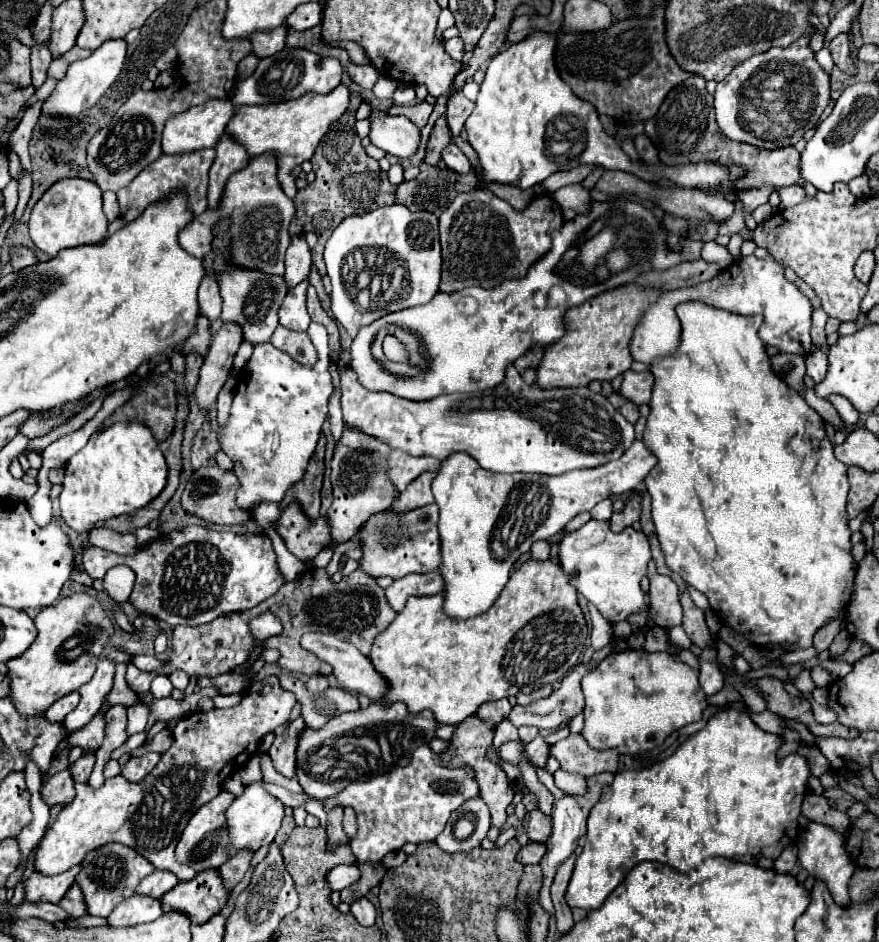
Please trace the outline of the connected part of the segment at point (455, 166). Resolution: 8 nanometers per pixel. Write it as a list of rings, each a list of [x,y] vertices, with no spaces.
[[[449,143],[449,147],[443,149],[443,161],[449,169],[453,169],[457,173],[471,173],[473,171],[469,159],[465,157],[465,153],[455,143]]]

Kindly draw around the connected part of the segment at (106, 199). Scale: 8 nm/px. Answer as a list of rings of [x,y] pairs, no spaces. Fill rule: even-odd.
[[[111,191],[103,193],[103,213],[107,215],[107,221],[115,221],[115,219],[119,217],[117,197],[115,197],[115,193],[111,193]]]

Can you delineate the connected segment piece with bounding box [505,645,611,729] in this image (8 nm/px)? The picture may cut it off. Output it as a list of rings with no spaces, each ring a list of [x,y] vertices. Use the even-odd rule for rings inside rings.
[[[607,645],[607,647],[601,649],[601,651],[595,651],[595,653],[593,653],[593,659],[591,659],[587,665],[577,665],[577,667],[561,681],[561,687],[555,689],[549,697],[545,697],[545,699],[541,699],[541,701],[535,701],[535,703],[531,703],[531,705],[527,705],[527,707],[515,705],[515,707],[511,709],[511,713],[509,713],[505,719],[511,721],[515,727],[521,727],[521,725],[535,725],[535,727],[539,727],[539,729],[557,729],[557,727],[569,723],[569,721],[571,721],[577,713],[581,713],[581,709],[583,709],[583,689],[581,689],[581,679],[583,679],[583,675],[587,675],[589,671],[593,671],[593,667],[597,667],[597,665],[609,655],[609,651],[611,651],[611,645]]]

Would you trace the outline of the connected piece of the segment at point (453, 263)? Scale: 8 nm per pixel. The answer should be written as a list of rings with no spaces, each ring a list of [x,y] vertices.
[[[473,189],[467,193],[459,193],[449,207],[439,217],[439,233],[441,233],[441,255],[443,255],[443,279],[439,285],[439,291],[443,293],[455,293],[465,287],[495,287],[503,283],[505,279],[519,279],[527,273],[529,265],[535,263],[549,247],[551,237],[547,231],[553,227],[563,225],[563,211],[559,203],[547,195],[541,193],[529,201],[529,205],[523,211],[513,209],[507,201],[493,195],[489,189]]]

